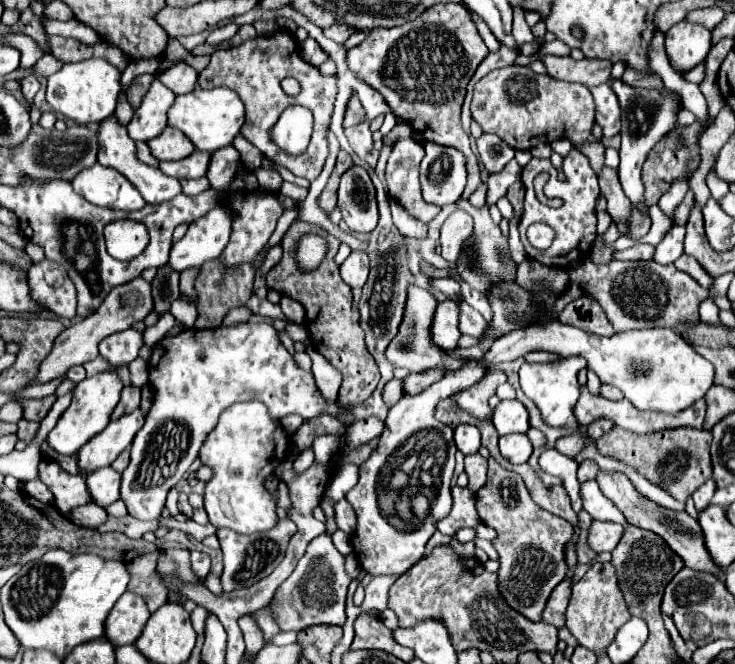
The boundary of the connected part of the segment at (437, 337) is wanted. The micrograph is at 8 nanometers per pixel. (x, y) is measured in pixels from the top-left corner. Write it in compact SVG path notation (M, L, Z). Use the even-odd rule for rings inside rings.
M446 300L436 308L434 322L430 326L430 336L434 344L446 352L452 352L458 348L458 304Z

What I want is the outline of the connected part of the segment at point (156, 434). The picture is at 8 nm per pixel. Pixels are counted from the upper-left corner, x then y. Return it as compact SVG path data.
M238 324L234 328L212 328L212 330L196 330L186 328L176 336L164 336L154 348L150 356L150 380L152 386L152 408L146 414L146 424L138 430L130 454L132 460L128 468L122 472L122 500L132 516L140 520L154 520L160 518L166 496L172 486L188 472L190 464L198 458L200 446L204 438L216 428L218 416L232 406L234 402L246 400L262 400L274 418L284 418L288 414L300 414L304 420L312 420L318 416L332 416L344 420L348 428L354 422L352 408L342 406L338 400L328 402L322 392L318 390L312 372L300 370L282 346L278 332L270 324Z

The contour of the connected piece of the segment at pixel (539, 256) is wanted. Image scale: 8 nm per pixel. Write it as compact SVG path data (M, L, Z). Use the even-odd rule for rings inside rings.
M572 150L566 158L564 158L564 164L562 164L562 172L566 174L566 182L560 182L558 180L558 168L552 166L550 160L540 160L540 158L532 158L524 168L522 168L522 182L524 182L524 188L526 188L526 200L524 200L524 216L518 224L518 230L520 230L520 238L524 242L524 248L526 248L526 254L532 258L532 260L538 260L540 264L546 264L546 266L556 266L556 268L566 268L570 266L572 262L578 262L582 258L588 258L590 256L590 250L592 250L592 244L596 240L596 198L598 198L598 176L596 172L590 168L588 164L588 158L578 152L578 150ZM538 172L548 172L550 174L550 190L556 190L554 198L562 198L562 206L560 208L548 208L544 204L540 204L534 196L534 188L532 188L532 180ZM536 222L544 222L548 226L552 226L556 230L556 240L552 242L552 246L544 252L536 250L530 246L528 238L526 238L526 228L530 224L536 224Z

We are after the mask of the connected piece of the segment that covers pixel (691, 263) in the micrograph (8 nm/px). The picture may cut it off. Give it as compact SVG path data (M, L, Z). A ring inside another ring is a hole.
M682 254L676 262L676 268L690 274L694 280L696 280L701 286L709 287L713 284L713 278L694 260L694 258L688 258L686 254Z

